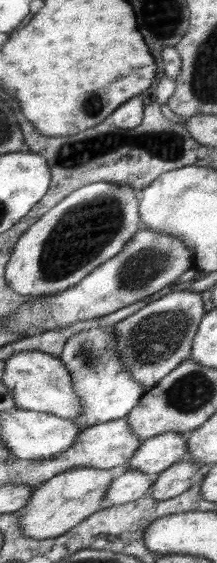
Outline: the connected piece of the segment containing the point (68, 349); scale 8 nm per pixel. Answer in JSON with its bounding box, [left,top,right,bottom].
[58,326,145,429]

